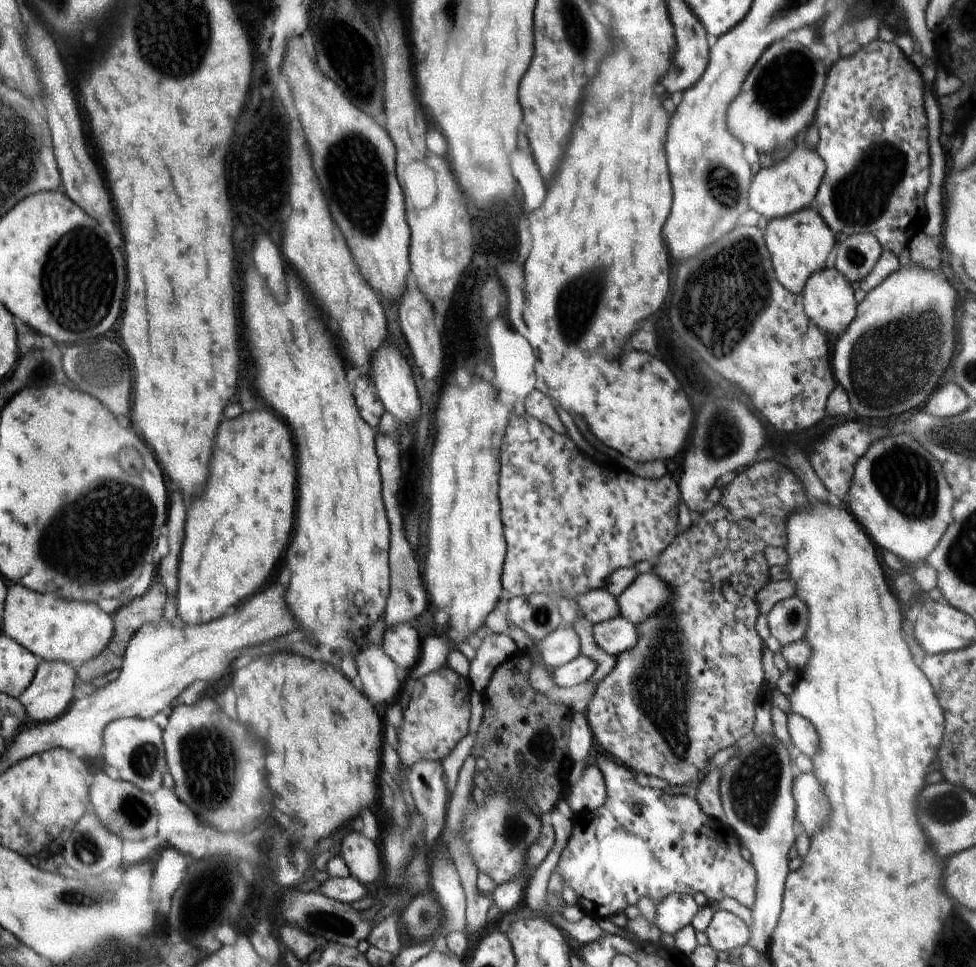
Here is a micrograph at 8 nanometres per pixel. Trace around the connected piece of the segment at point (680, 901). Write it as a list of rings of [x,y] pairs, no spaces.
[[[671,892],[655,903],[653,924],[664,934],[676,934],[684,926],[691,924],[699,906],[692,895]]]

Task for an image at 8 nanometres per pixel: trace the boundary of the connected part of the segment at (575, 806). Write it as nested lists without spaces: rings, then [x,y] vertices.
[[[590,764],[582,771],[580,779],[575,782],[569,792],[567,804],[572,811],[593,811],[606,800],[606,783],[599,768]]]

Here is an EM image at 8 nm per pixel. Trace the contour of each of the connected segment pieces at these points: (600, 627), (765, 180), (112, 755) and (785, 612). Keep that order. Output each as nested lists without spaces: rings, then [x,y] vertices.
[[[616,615],[610,620],[596,623],[593,626],[594,642],[606,652],[617,657],[621,652],[630,650],[637,641],[636,625]]]
[[[804,141],[803,144],[792,144],[790,149],[791,152],[784,159],[760,167],[749,184],[749,208],[768,220],[788,216],[808,205],[814,205],[816,191],[825,173],[825,160],[814,147]]]
[[[121,718],[105,728],[104,762],[115,768],[120,779],[134,783],[145,793],[154,794],[162,786],[166,770],[163,730],[152,719]]]
[[[798,595],[777,602],[774,608],[770,610],[767,614],[770,634],[780,642],[781,648],[785,644],[790,644],[805,638],[808,613],[809,610],[806,603]]]

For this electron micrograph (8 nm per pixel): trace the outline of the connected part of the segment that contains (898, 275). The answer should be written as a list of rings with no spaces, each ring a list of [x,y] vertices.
[[[910,264],[908,267],[899,268],[896,272],[888,275],[878,286],[875,286],[870,292],[866,293],[866,296],[862,302],[857,304],[857,311],[854,320],[846,327],[844,332],[841,332],[835,341],[831,349],[831,369],[833,370],[837,384],[844,387],[854,410],[860,414],[860,416],[868,416],[868,418],[888,418],[892,414],[902,414],[906,410],[912,410],[912,408],[921,407],[926,402],[927,398],[936,390],[936,384],[938,384],[938,378],[942,374],[950,369],[951,360],[955,354],[955,344],[958,336],[957,318],[960,314],[960,300],[956,298],[956,291],[952,287],[946,278],[939,279],[938,275],[935,275],[932,271],[923,269],[922,267],[916,267]]]

